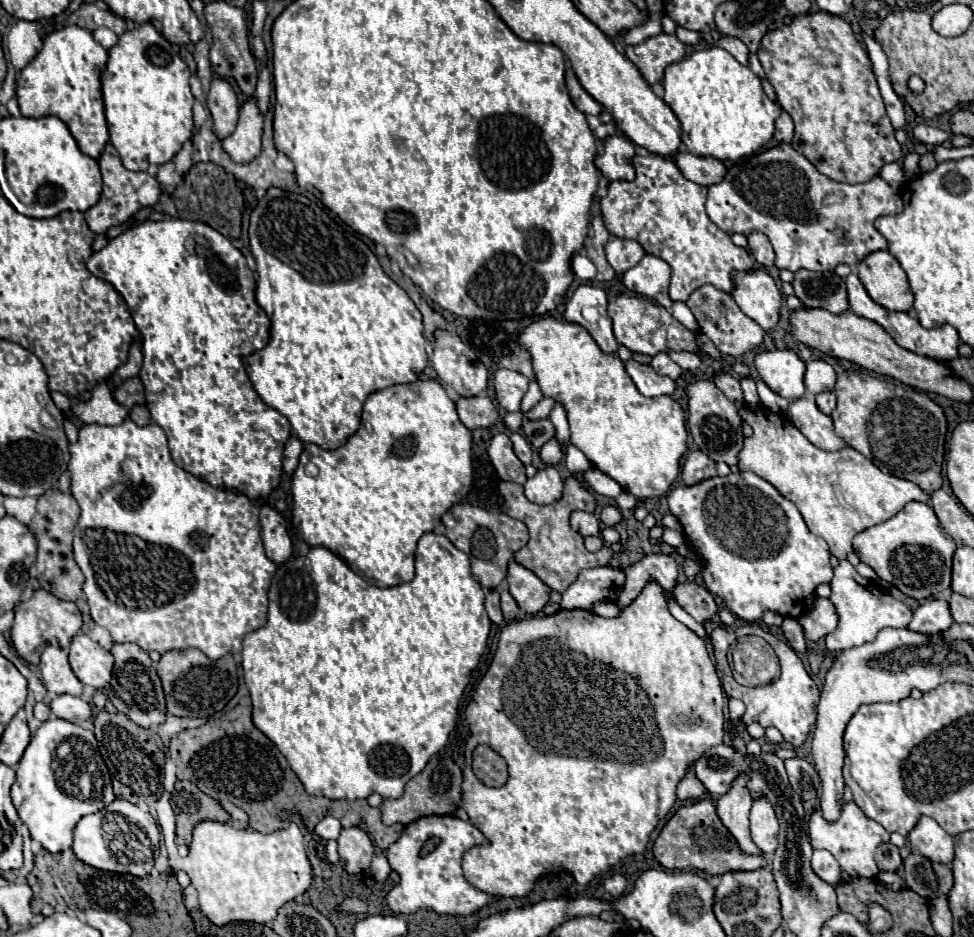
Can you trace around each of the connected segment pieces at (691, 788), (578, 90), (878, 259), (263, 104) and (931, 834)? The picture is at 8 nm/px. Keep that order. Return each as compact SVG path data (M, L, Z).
M694 765L688 767L688 773L678 783L678 799L682 799L682 801L686 801L686 799L696 801L696 799L708 797L708 791L704 789L704 785L700 785L700 781L696 781L696 775L692 773L692 769L694 769Z
M572 69L566 71L566 87L568 87L568 93L570 93L570 97L572 97L572 103L574 103L582 113L586 113L586 115L600 115L602 105L600 105L594 97L590 97L590 95L586 93L586 89L578 83L578 79L576 79L576 75L574 75Z
M874 251L858 263L858 277L868 295L890 311L910 311L914 295L900 263L888 251Z
M262 67L258 77L258 87L256 87L256 99L262 113L268 111L268 97L270 97L270 75L268 75L268 69Z
M920 817L918 825L910 831L908 841L932 863L950 865L954 859L954 839L930 817Z

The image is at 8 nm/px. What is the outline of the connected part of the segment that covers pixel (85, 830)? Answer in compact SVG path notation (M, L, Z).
M116 799L110 805L106 805L102 811L96 811L78 821L74 829L72 849L78 859L96 869L146 877L152 871L154 859L158 855L158 845L160 845L158 837L160 831L150 813L138 809L134 803Z

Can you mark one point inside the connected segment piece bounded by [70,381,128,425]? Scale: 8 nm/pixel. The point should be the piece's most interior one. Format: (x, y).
(102, 409)

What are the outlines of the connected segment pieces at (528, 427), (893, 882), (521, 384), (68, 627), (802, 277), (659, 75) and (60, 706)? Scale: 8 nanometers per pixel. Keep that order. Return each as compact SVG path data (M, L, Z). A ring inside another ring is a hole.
M548 417L540 419L540 421L528 421L528 419L524 419L522 421L522 431L524 431L524 437L536 449L540 449L544 443L548 443L556 435L556 429L554 429L554 425L552 425L552 421Z
M880 873L878 879L880 879L880 883L884 883L892 891L900 891L904 887L904 879L898 873Z
M498 369L494 373L494 389L500 409L518 411L520 401L528 389L528 379L512 369Z
M36 589L32 593L32 597L24 603L18 605L18 609L14 609L16 617L14 617L14 625L12 625L12 631L10 631L10 637L12 637L12 645L16 649L16 653L28 661L30 665L38 665L40 659L34 659L36 651L50 645L50 643L56 643L60 647L66 649L66 645L70 645L72 637L80 631L82 627L82 615L76 607L76 603L72 601L60 601L56 595L48 593L46 589Z
M796 271L792 281L794 295L802 301L804 307L820 307L830 313L848 311L848 295L844 279L836 273L820 273L820 271Z
M658 33L638 45L626 47L626 57L640 69L642 77L650 85L660 83L664 79L664 67L674 61L680 61L684 53L684 43L680 43L676 35L668 33Z
M58 695L52 703L50 709L56 717L66 719L70 723L84 723L92 717L92 707L90 703L86 703L80 697L72 697L72 695Z

